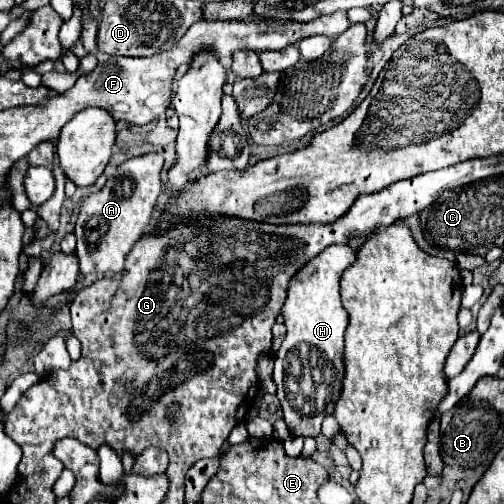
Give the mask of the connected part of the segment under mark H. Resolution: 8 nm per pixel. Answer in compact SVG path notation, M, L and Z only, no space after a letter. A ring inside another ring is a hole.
M349 245L327 247L323 255L317 255L291 279L287 291L287 303L283 305L283 319L287 325L287 335L275 353L273 381L277 385L277 397L285 413L285 421L293 435L311 435L321 433L321 423L327 415L333 415L335 403L343 389L345 365L343 365L343 335L349 325L349 313L341 303L339 279L347 267L357 261L357 251ZM305 355L309 359L305 359ZM309 371L313 379L313 389L305 389L301 383ZM295 385L295 387L291 387Z

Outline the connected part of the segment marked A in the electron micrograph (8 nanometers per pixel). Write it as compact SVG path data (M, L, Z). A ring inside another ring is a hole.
M159 153L133 157L115 169L115 173L107 179L105 187L99 193L93 193L83 201L75 223L77 259L81 277L93 271L117 273L123 269L127 253L151 223L153 209L163 191L159 179L161 167L163 167L163 155Z

